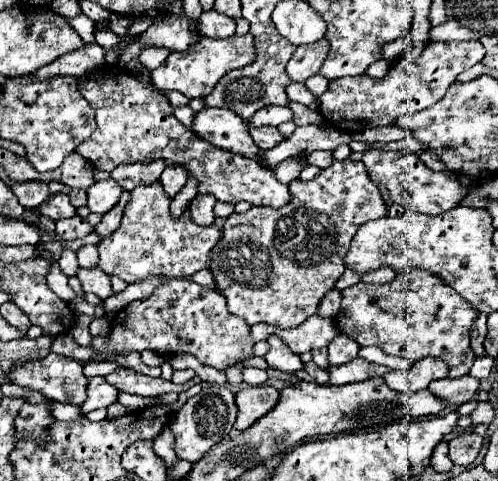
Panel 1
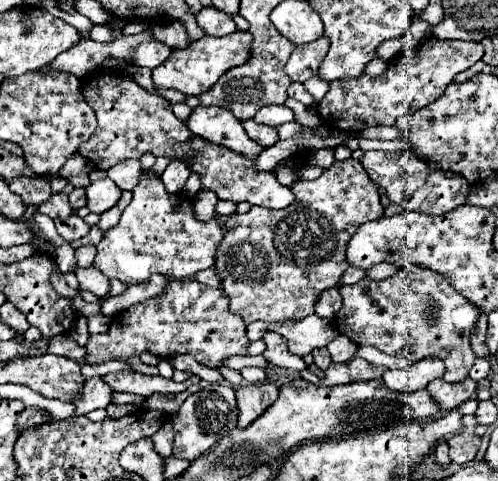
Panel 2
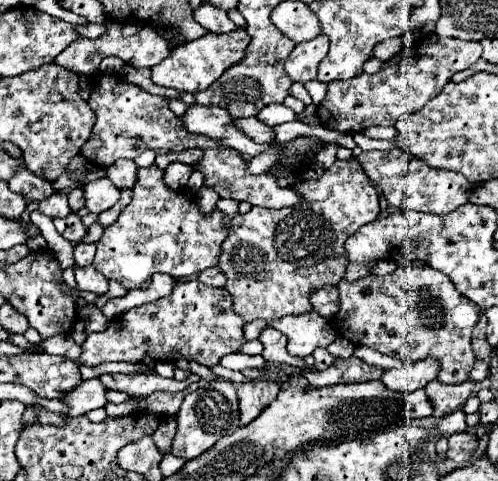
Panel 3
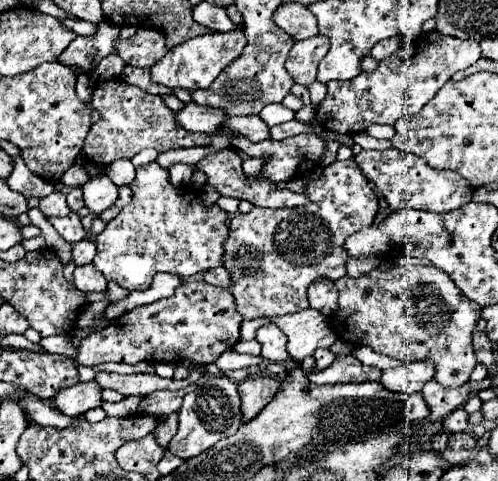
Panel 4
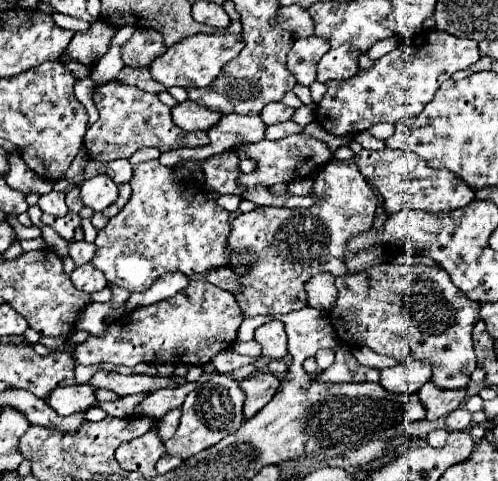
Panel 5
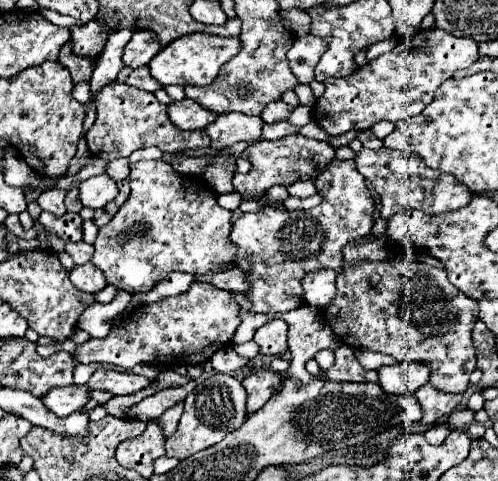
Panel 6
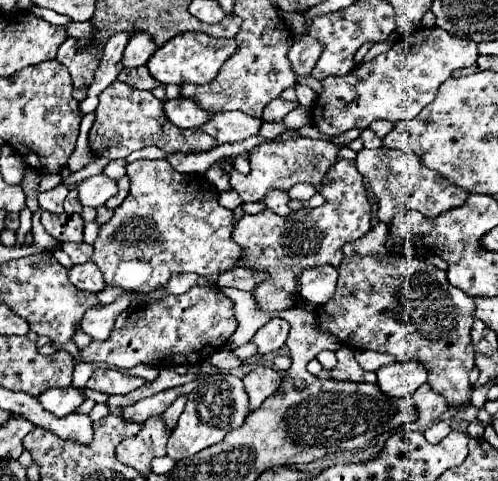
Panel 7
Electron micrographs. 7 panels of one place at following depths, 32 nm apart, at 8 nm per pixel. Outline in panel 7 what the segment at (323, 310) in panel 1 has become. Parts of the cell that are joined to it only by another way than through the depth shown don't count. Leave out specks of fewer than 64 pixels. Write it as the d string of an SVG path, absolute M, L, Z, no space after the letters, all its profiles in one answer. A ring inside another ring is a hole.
M332 264L312 266L302 270L302 274L296 278L296 292L304 300L320 306L320 302L324 304L334 294L336 280L338 280L338 272Z

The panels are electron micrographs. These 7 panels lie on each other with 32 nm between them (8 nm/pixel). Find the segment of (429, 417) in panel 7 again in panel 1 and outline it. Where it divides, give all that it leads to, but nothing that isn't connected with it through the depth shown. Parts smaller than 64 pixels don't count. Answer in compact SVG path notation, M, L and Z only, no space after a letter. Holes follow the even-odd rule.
M464 376L460 380L434 380L428 390L434 396L440 396L440 400L444 400L448 404L448 410L454 410L456 406L468 402L474 398L474 394L478 392L480 382L472 376Z

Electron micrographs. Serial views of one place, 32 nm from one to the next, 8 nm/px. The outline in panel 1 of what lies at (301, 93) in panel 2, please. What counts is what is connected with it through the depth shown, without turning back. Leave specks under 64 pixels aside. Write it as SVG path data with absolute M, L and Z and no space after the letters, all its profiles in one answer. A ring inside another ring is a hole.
M290 82L290 86L286 88L286 92L288 92L288 98L290 98L290 100L300 102L300 104L304 104L304 106L310 106L310 104L316 100L314 94L312 94L304 84L300 84L300 82Z

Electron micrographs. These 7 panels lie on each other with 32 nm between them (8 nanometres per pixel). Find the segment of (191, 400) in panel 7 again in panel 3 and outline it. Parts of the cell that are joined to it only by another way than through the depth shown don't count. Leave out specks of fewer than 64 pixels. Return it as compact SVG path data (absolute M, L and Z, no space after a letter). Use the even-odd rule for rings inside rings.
M208 380L202 382L196 392L190 392L182 406L180 412L176 414L178 422L178 432L172 440L172 454L184 460L192 460L212 448L222 436L228 436L238 430L240 422L240 408L238 408L238 396L236 396L236 386L228 380Z

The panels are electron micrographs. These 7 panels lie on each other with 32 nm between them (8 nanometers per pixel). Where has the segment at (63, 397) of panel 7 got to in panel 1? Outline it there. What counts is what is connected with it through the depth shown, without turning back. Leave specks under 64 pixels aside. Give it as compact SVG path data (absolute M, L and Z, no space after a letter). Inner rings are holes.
M100 376L90 378L86 400L84 400L84 404L80 404L80 412L88 414L96 408L106 408L116 402L116 396L118 396L118 390L114 386L110 386L104 378L100 378Z

